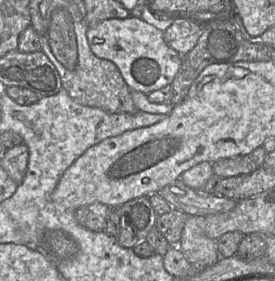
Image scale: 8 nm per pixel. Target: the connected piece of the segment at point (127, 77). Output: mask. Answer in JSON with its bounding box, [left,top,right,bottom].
[87,17,183,94]

